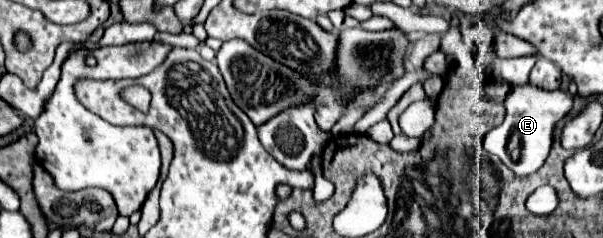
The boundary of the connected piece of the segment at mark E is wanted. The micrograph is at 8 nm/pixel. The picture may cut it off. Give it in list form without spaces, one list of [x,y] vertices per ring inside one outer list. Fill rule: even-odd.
[[[531,82],[511,84],[505,98],[505,120],[485,136],[485,150],[499,156],[499,160],[517,176],[539,170],[551,150],[553,126],[571,110],[571,106],[573,98],[563,90],[547,92]]]

